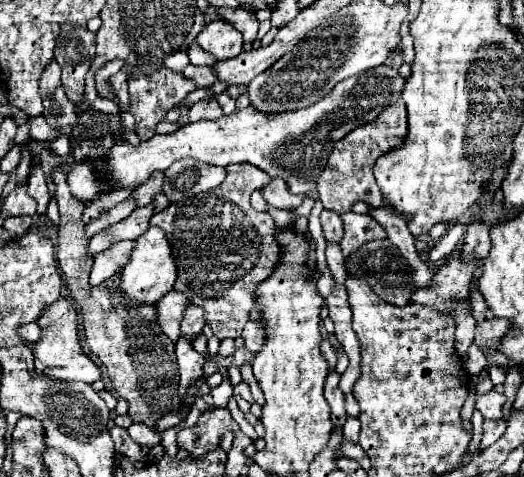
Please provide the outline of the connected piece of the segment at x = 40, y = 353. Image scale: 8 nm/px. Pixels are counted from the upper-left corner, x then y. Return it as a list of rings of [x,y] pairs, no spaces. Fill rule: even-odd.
[[[58,298],[50,308],[46,308],[40,316],[40,326],[42,326],[42,338],[38,340],[34,348],[34,364],[36,364],[36,374],[46,376],[52,380],[62,380],[62,382],[86,382],[92,384],[100,380],[100,370],[98,366],[82,352],[80,342],[78,342],[78,316],[76,308],[68,298]]]

